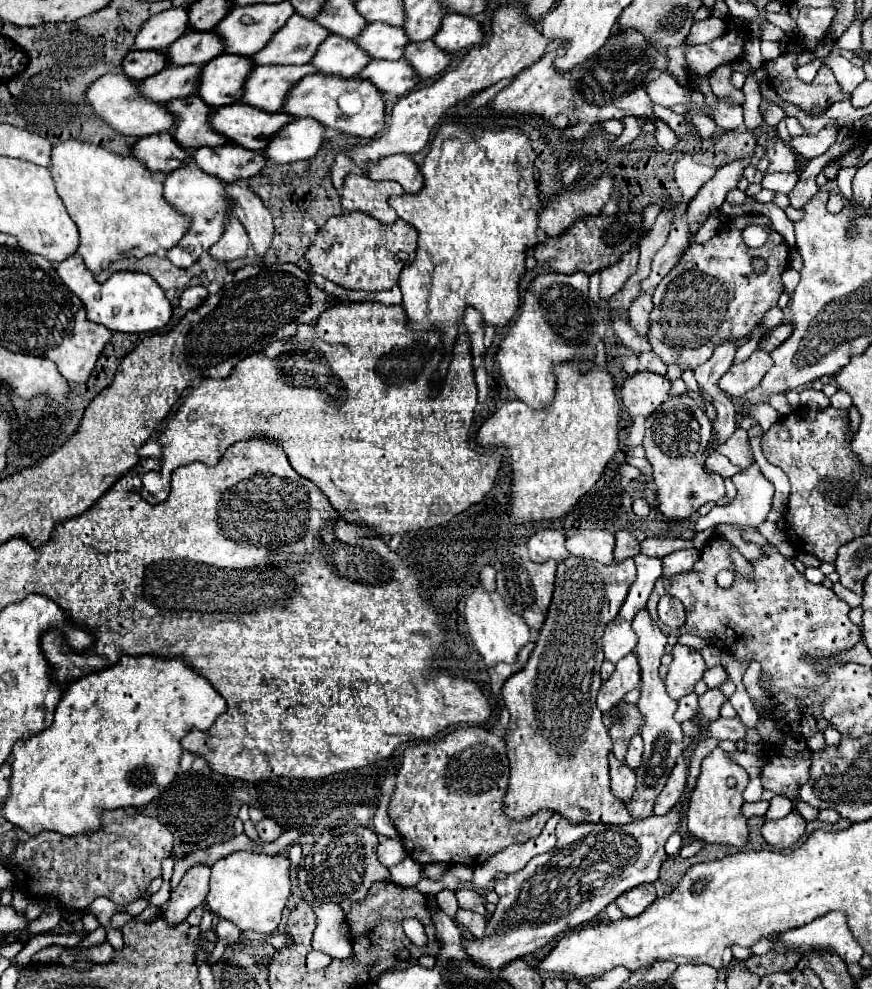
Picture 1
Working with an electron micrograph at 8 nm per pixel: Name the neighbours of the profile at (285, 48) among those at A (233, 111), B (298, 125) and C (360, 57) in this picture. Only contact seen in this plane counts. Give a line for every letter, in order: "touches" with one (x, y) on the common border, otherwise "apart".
A: apart
B: apart
C: touches (318, 48)

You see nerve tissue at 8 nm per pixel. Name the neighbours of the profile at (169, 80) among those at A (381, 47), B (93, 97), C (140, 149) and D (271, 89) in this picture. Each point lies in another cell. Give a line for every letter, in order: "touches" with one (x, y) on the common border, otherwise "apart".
A: apart
B: touches (145, 97)
C: apart
D: apart

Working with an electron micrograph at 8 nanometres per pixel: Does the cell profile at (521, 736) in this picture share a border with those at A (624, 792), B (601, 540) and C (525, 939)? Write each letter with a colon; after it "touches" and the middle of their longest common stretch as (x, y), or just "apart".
A: touches (609, 779)
B: touches (592, 559)
C: touches (595, 822)

